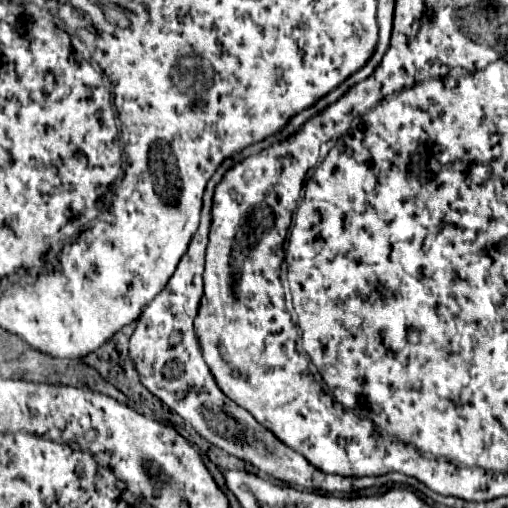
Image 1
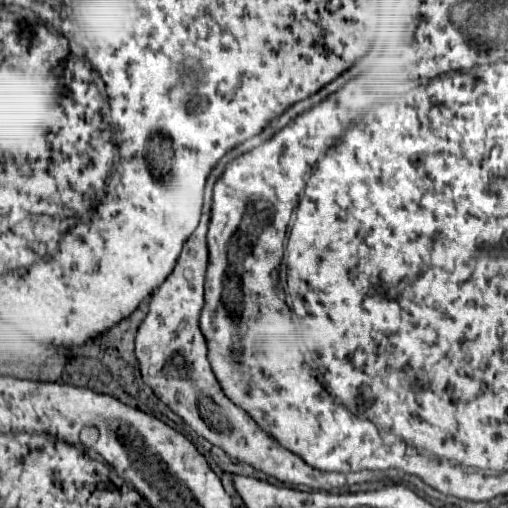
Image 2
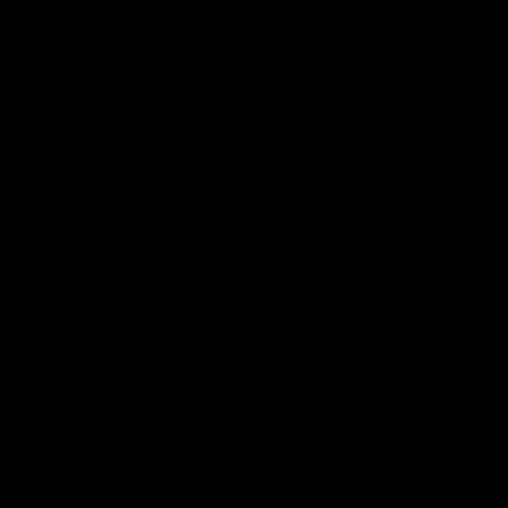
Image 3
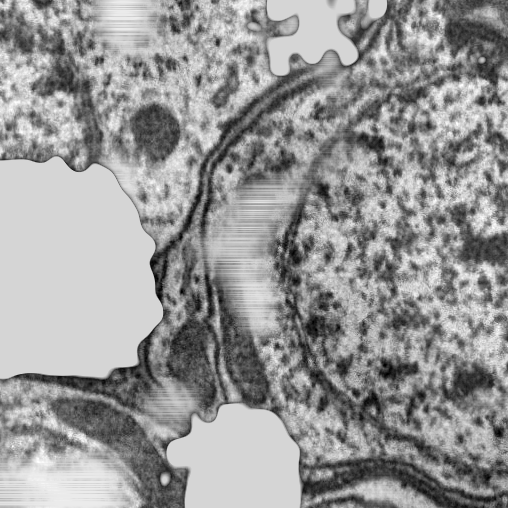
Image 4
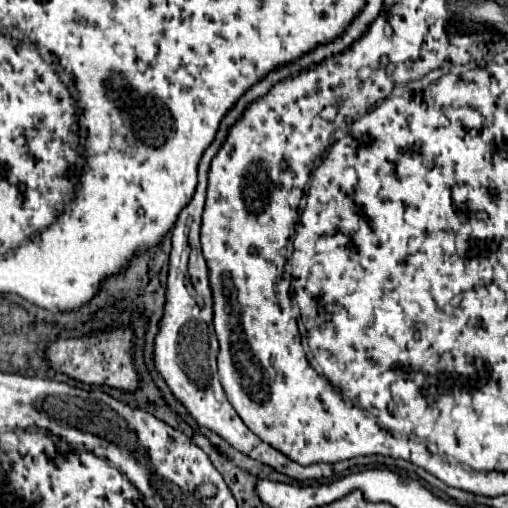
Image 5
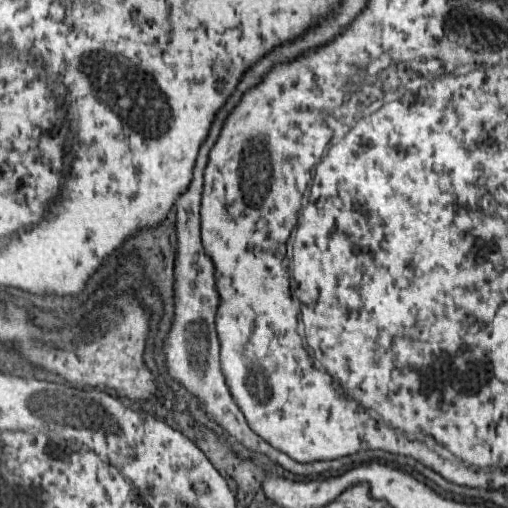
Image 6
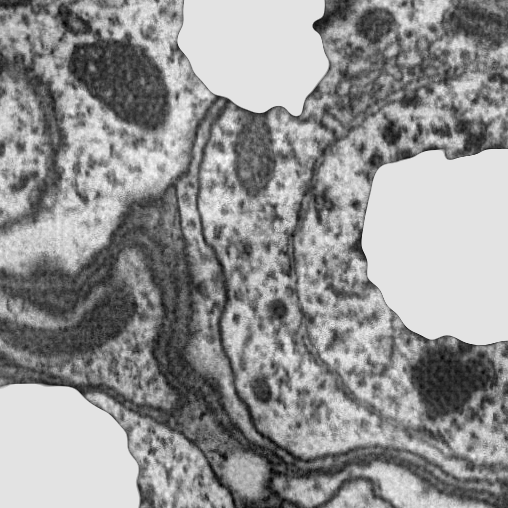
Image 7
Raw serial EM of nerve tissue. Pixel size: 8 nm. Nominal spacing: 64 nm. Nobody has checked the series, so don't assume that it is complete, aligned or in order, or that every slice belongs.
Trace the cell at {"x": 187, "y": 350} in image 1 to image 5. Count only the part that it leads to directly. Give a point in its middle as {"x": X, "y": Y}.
{"x": 186, "y": 351}

